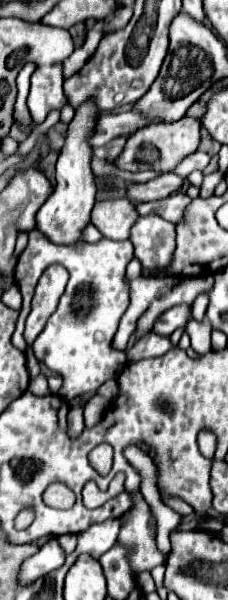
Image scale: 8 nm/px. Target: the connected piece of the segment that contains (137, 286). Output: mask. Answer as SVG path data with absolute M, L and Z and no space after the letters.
M133 277L131 279L131 283L129 283L129 307L127 307L125 315L121 317L119 331L117 331L117 335L113 339L113 345L117 349L125 351L125 345L127 345L131 333L137 327L137 319L145 313L149 303L159 299L161 295L165 295L179 281L181 281L179 277L161 277L161 279L155 279L155 277L153 279Z

